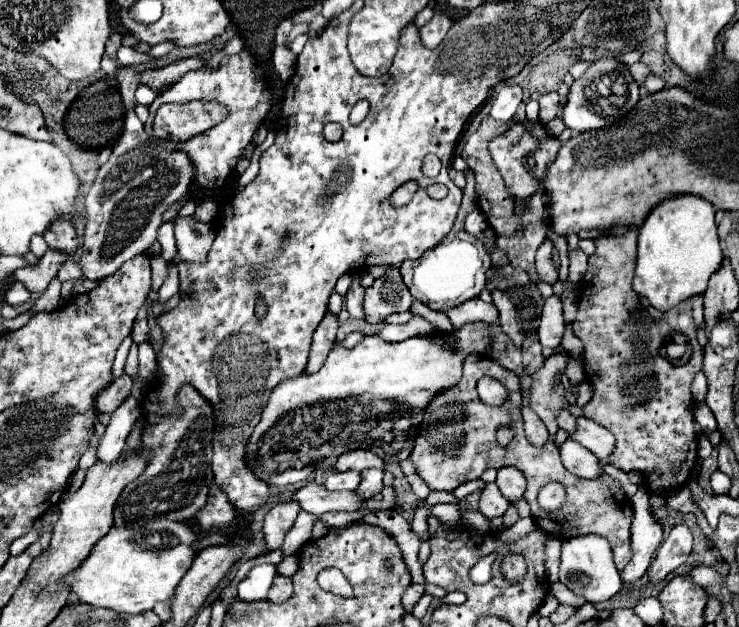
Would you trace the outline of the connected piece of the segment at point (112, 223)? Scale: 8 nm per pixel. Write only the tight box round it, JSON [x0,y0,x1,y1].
[79,110,195,280]

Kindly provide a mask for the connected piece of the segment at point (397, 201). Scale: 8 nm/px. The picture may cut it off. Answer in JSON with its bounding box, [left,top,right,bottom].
[391,182,415,206]

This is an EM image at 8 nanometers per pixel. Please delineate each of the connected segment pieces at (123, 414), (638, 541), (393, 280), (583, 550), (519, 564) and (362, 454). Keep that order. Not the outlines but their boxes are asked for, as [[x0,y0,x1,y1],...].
[[97,396,141,464],[621,486,663,586],[365,268,413,324],[559,534,621,604],[503,554,525,580],[335,450,383,472]]

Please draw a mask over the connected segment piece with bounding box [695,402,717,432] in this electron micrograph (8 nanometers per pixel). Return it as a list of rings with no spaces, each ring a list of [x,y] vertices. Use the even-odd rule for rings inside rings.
[[[701,402],[701,404],[695,406],[695,420],[699,424],[709,424],[709,432],[715,432],[717,430],[715,420],[713,420],[713,412],[709,412],[709,406],[705,402]]]

